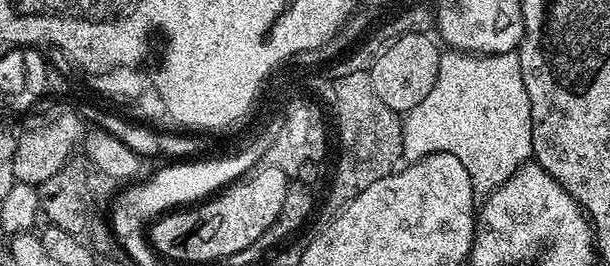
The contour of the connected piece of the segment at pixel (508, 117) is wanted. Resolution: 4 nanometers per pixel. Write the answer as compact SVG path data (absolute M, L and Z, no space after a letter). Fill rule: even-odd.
M446 50L442 52L440 58L440 70L436 74L436 86L432 86L428 98L424 98L424 102L420 102L420 106L416 106L409 114L409 124L406 130L410 128L430 128L430 126L448 126L448 128L458 128L460 130L468 130L468 132L476 132L476 136L480 134L480 140L488 144L490 148L490 158L488 158L488 184L497 184L492 186L492 192L498 189L498 186L504 182L508 182L508 178L512 178L512 174L521 164L527 163L532 156L532 110L528 102L528 90L524 90L524 78L520 74L520 62L514 52L501 52L495 56L483 56L481 54L471 54L469 52L460 52L457 50Z

